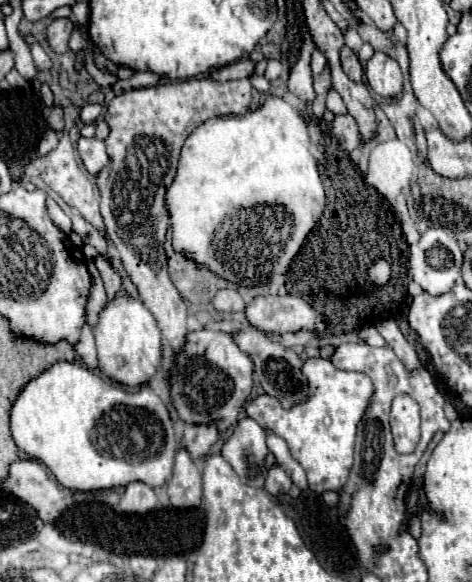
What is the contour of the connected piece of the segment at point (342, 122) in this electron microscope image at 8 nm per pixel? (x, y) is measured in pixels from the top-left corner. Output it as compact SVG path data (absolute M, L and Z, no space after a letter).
M345 114L345 116L335 116L333 120L333 134L337 136L339 144L345 150L355 150L359 146L359 128L357 122L353 120L353 116Z

